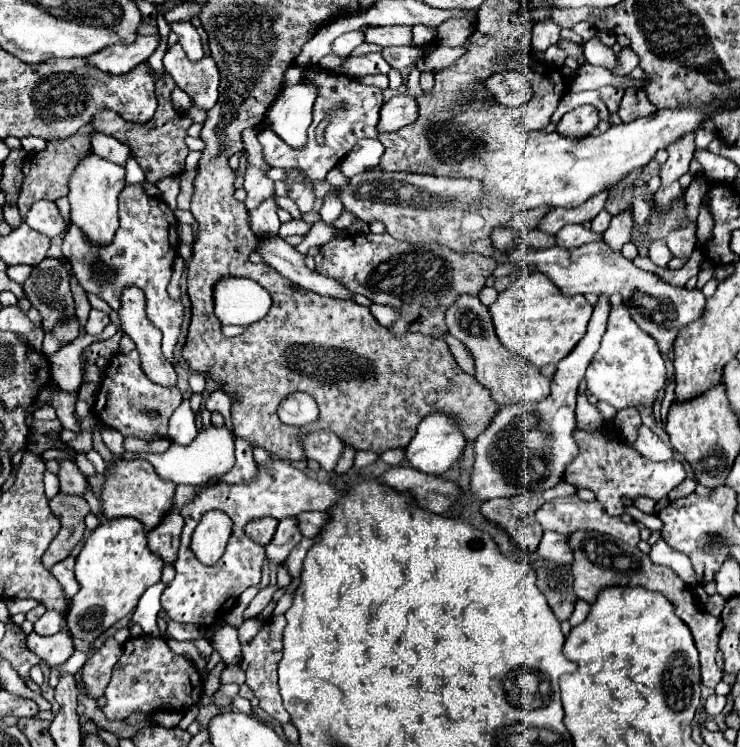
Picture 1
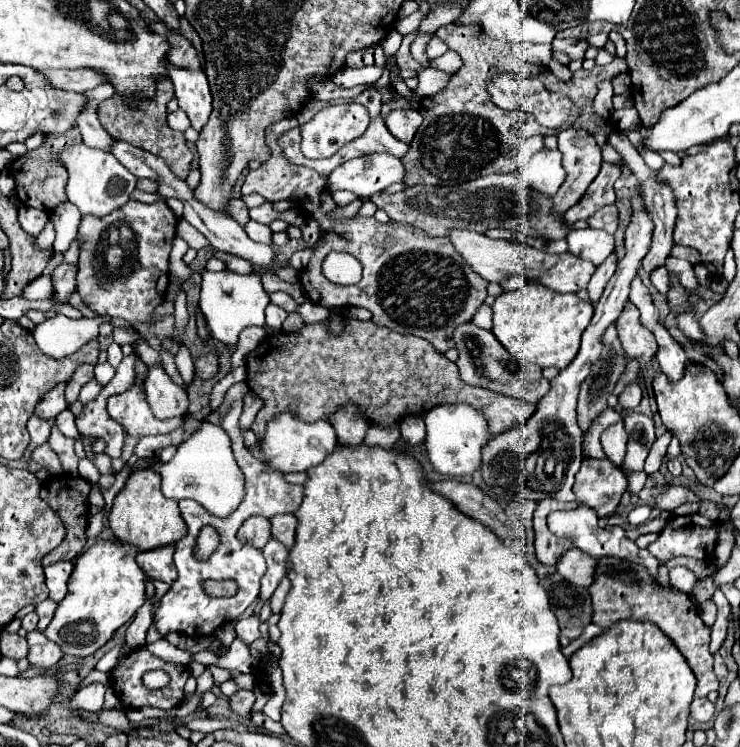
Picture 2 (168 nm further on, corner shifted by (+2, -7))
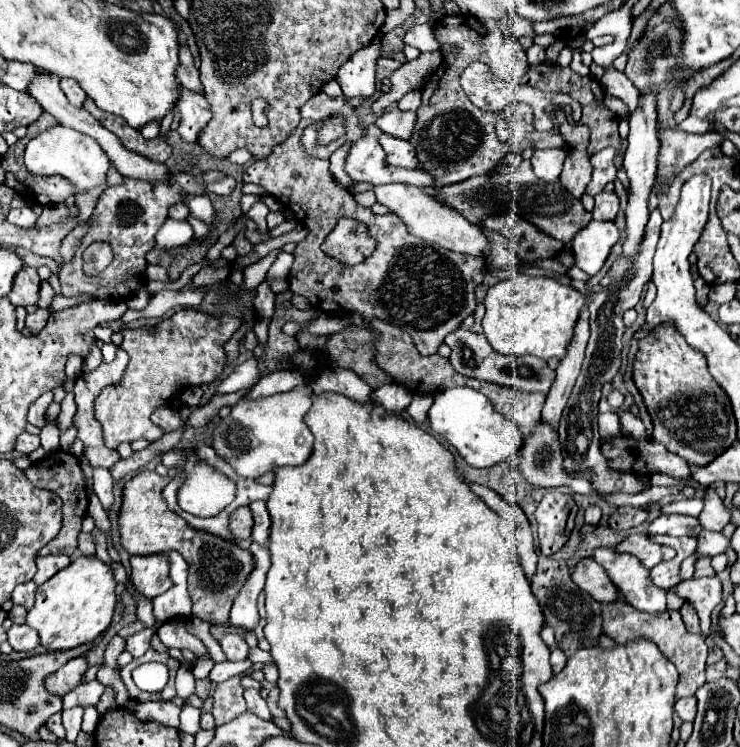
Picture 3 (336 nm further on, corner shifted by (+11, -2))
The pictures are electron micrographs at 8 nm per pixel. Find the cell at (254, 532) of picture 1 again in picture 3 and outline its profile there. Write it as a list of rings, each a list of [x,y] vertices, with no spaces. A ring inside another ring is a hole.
[[[237,508],[229,516],[229,530],[237,540],[249,540],[251,538],[251,528],[253,528],[253,518],[249,508]]]

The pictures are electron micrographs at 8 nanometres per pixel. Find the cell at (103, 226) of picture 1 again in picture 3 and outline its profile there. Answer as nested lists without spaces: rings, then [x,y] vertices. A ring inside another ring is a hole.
[[[57,124],[55,128],[47,128],[45,132],[37,134],[35,138],[31,138],[27,142],[27,148],[25,148],[25,166],[27,166],[27,170],[31,174],[41,174],[41,176],[43,174],[59,174],[59,176],[65,176],[67,180],[71,180],[75,184],[74,194],[68,198],[70,204],[67,203],[67,200],[66,204],[70,208],[73,208],[75,197],[81,190],[91,190],[91,188],[95,188],[95,186],[99,186],[99,184],[105,182],[105,174],[107,174],[107,168],[109,168],[109,156],[103,152],[103,148],[91,136],[81,134],[81,132],[73,130],[73,128]]]

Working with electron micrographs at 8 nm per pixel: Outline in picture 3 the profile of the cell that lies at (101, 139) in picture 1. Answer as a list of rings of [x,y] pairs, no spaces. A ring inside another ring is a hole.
[[[61,80],[61,90],[65,92],[67,100],[73,104],[73,106],[83,106],[83,100],[87,98],[87,94],[81,90],[81,86],[75,82],[75,80]]]

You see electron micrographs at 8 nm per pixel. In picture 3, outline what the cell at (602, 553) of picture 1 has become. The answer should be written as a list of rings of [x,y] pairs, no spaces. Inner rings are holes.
[[[621,600],[609,606],[603,606],[603,626],[605,626],[605,634],[613,638],[617,644],[627,644],[631,640],[641,640],[641,638],[655,642],[657,648],[663,652],[663,656],[671,664],[675,664],[679,672],[679,686],[675,690],[677,698],[693,696],[697,688],[705,682],[705,658],[707,658],[705,640],[703,636],[689,634],[685,630],[679,612],[667,610],[665,614],[661,614],[661,618],[649,618],[649,614],[641,614],[639,610],[633,610],[625,600]]]

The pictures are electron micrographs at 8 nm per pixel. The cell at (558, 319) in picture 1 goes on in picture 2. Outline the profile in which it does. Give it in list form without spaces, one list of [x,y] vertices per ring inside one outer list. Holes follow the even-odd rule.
[[[526,283],[516,291],[508,291],[496,297],[492,333],[504,345],[504,349],[520,361],[536,363],[544,367],[562,369],[572,363],[580,347],[580,335],[592,319],[592,303],[578,299],[576,295],[554,295],[538,283]]]

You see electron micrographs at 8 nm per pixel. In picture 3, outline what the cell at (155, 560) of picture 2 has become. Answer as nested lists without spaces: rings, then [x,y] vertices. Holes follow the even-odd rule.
[[[165,554],[133,556],[131,558],[131,582],[139,594],[147,600],[169,590],[169,558]]]

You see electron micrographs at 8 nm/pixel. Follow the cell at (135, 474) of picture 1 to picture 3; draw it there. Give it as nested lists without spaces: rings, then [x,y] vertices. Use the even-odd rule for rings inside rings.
[[[143,470],[125,482],[123,506],[119,512],[121,544],[133,556],[167,554],[171,550],[179,552],[189,564],[187,584],[193,600],[193,616],[209,624],[227,624],[233,598],[255,568],[253,554],[231,540],[205,530],[193,530],[181,516],[173,514],[161,494],[167,484],[169,478],[163,478],[153,470]]]

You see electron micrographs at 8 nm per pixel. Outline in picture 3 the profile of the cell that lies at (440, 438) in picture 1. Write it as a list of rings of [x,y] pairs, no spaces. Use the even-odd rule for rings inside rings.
[[[455,386],[439,392],[429,410],[429,422],[431,428],[439,436],[443,436],[447,444],[455,446],[457,452],[467,460],[467,464],[475,468],[501,464],[503,460],[515,456],[525,440],[523,432],[511,418],[495,410],[495,406],[487,396],[467,386]]]

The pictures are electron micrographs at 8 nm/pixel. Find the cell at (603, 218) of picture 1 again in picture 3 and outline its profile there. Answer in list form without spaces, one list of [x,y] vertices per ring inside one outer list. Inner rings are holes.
[[[599,192],[595,196],[593,220],[613,220],[619,210],[619,198],[615,192]]]

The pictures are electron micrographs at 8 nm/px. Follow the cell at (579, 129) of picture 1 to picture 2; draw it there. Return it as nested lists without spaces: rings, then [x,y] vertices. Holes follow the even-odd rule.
[[[566,129],[558,133],[558,149],[562,151],[562,165],[568,173],[566,181],[552,197],[554,215],[562,215],[578,197],[584,195],[586,187],[598,175],[602,165],[602,155],[596,139],[584,129]]]

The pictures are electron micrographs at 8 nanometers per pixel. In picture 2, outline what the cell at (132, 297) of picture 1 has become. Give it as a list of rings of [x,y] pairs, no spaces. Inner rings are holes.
[[[146,365],[144,391],[150,409],[158,419],[182,417],[188,409],[186,391],[172,383],[160,365]]]

